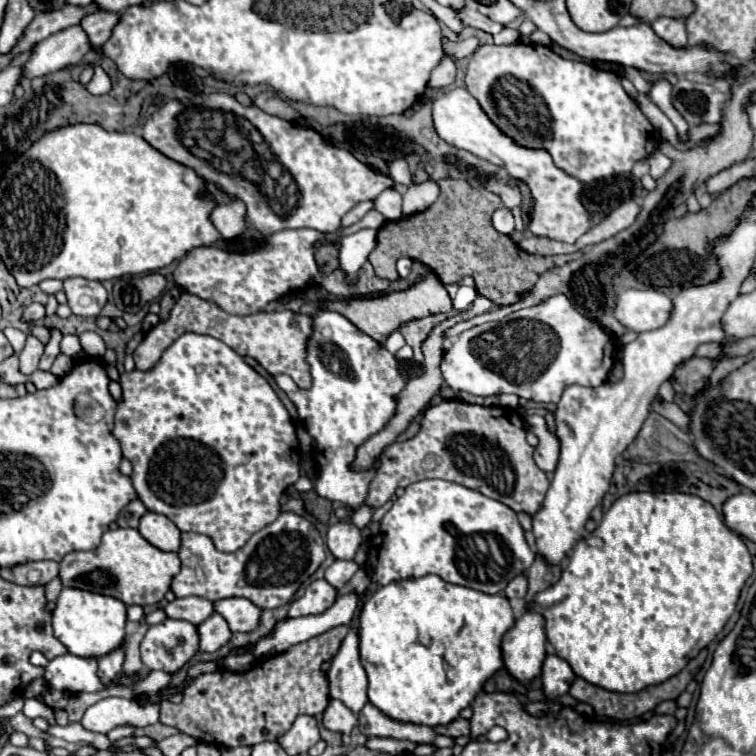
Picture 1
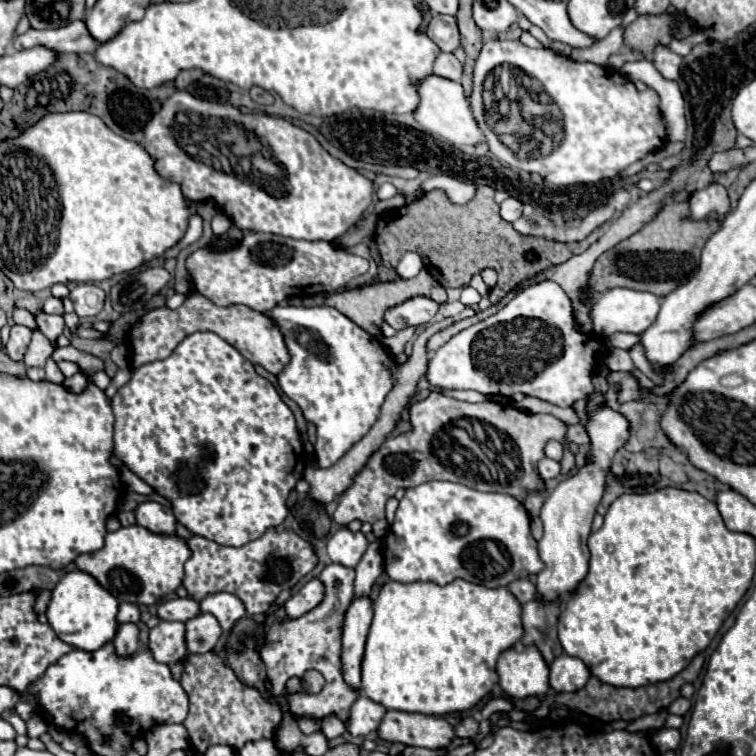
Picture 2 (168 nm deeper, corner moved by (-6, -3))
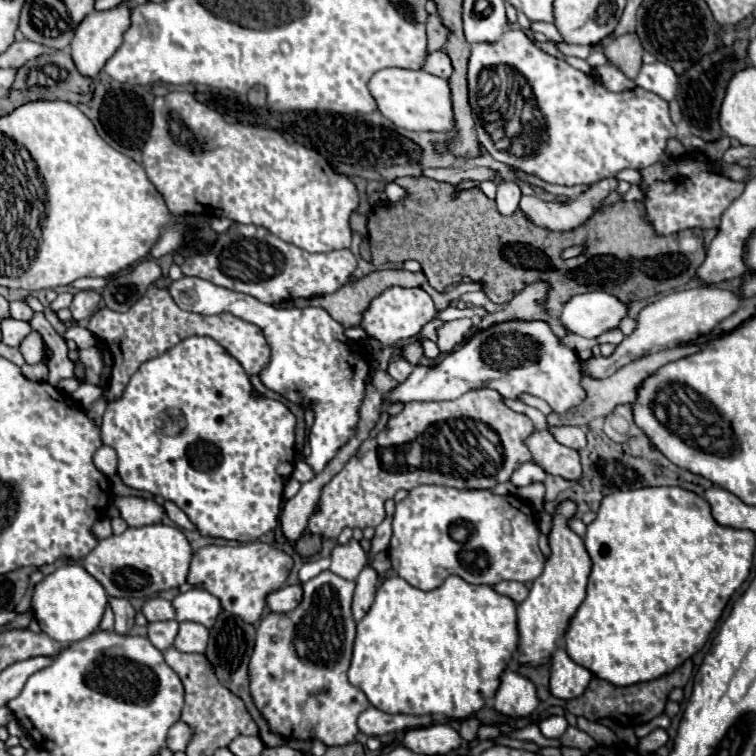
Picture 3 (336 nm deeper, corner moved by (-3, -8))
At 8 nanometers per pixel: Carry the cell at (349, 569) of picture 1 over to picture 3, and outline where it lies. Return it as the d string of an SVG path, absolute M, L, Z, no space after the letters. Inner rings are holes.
M320 572L316 578L302 584L304 600L288 614L268 614L256 630L256 646L250 658L250 694L256 708L264 714L270 730L286 740L322 740L326 746L350 744L358 734L356 718L370 702L364 692L348 682L348 666L356 624L352 620L352 594L356 584L334 576L334 572Z

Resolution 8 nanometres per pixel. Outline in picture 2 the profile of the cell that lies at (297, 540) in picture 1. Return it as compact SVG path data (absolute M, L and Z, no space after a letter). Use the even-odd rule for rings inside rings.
M267 529L263 537L249 541L243 547L225 547L205 537L193 537L189 539L189 549L193 555L185 563L183 579L189 597L201 601L209 593L227 591L243 601L247 615L265 613L283 589L295 587L299 579L317 565L313 547L293 531Z

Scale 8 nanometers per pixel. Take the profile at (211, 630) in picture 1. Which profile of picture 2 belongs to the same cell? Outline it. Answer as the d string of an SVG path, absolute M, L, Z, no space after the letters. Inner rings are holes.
M201 613L197 619L189 619L185 627L185 643L189 653L207 653L221 637L221 627L209 613Z

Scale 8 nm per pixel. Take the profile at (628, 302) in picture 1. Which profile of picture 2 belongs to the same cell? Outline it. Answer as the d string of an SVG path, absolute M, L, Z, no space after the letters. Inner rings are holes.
M609 289L605 293L601 293L593 305L589 307L589 317L593 319L593 331L599 337L609 337L617 331L627 331L627 333L635 333L641 335L657 317L661 307L661 299L655 297L653 293L647 291L633 291L633 289Z

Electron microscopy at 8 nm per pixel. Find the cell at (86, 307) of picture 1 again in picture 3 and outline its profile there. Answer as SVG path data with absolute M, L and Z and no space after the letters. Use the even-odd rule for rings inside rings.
M80 290L74 294L74 300L70 304L70 312L72 312L72 318L76 322L84 320L84 318L90 318L100 306L100 294L94 292L94 290Z

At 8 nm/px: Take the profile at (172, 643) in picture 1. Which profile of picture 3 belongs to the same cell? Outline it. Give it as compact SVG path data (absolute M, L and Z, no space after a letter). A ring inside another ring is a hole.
M176 620L148 624L148 638L162 652L174 644L176 636L178 636L178 622Z

